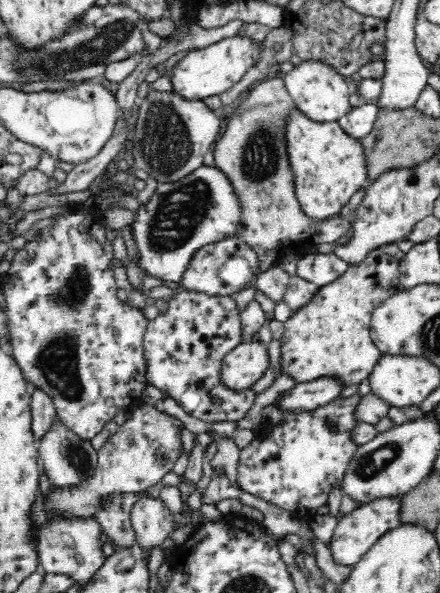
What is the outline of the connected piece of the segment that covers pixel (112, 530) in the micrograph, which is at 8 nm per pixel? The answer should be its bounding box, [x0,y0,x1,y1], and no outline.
[95,493,141,548]

